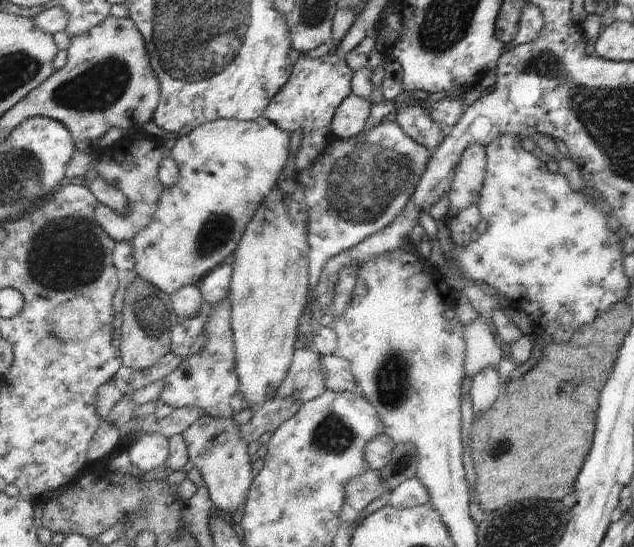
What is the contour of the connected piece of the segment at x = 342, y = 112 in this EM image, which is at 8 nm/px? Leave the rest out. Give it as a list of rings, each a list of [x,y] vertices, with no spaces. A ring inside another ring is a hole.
[[[351,94],[338,109],[333,131],[343,139],[351,139],[364,133],[371,119],[373,103],[360,95]]]

